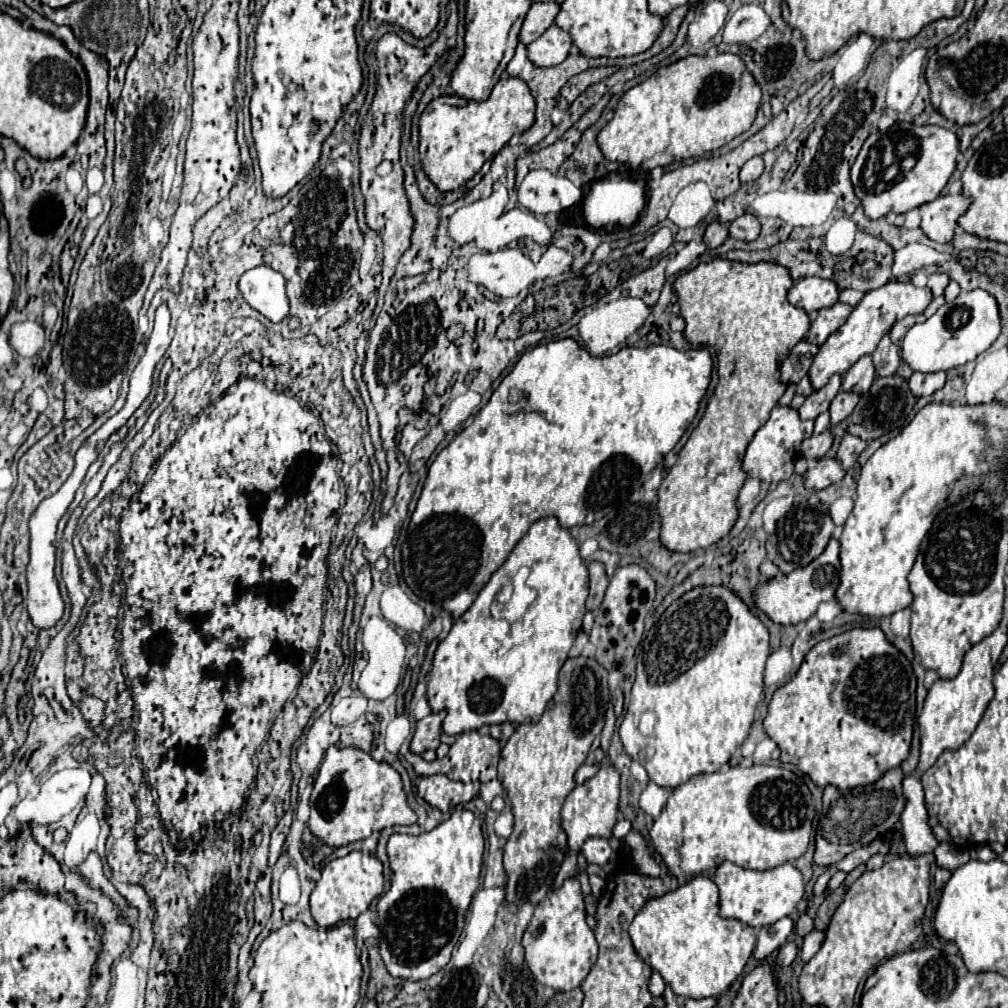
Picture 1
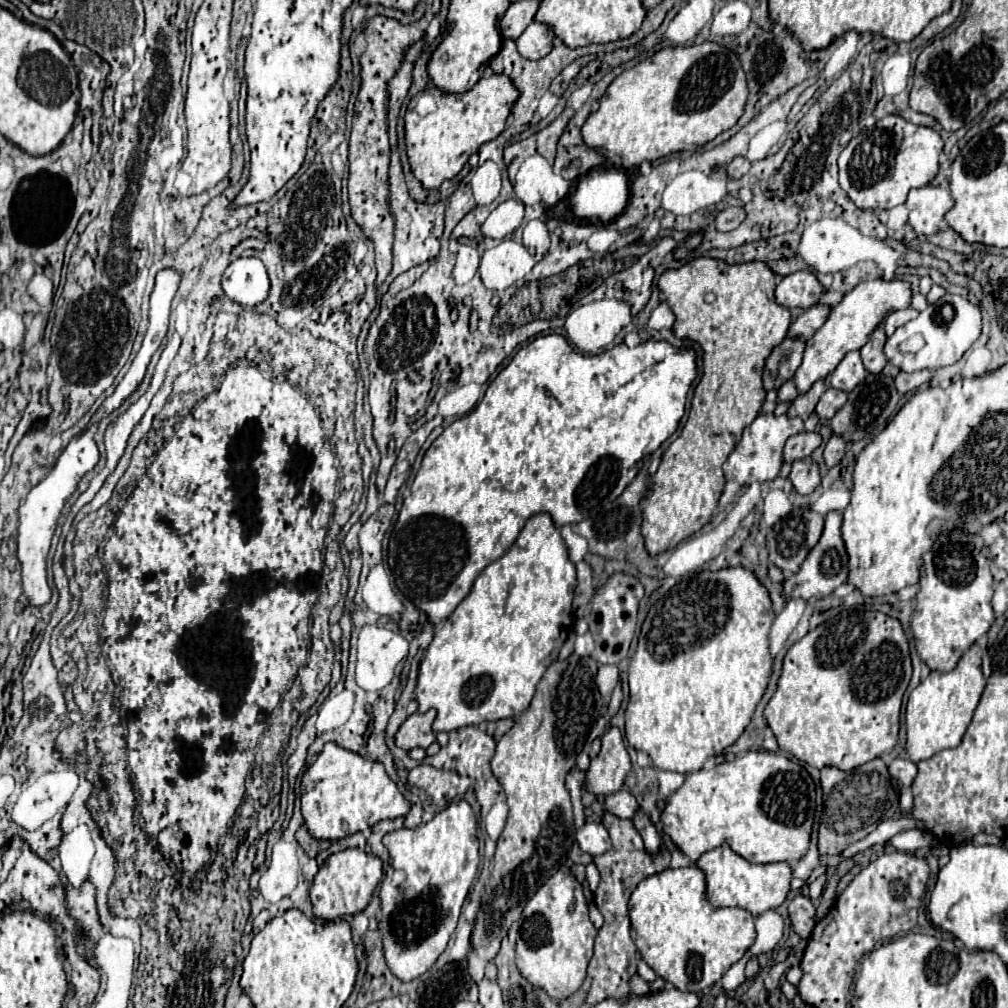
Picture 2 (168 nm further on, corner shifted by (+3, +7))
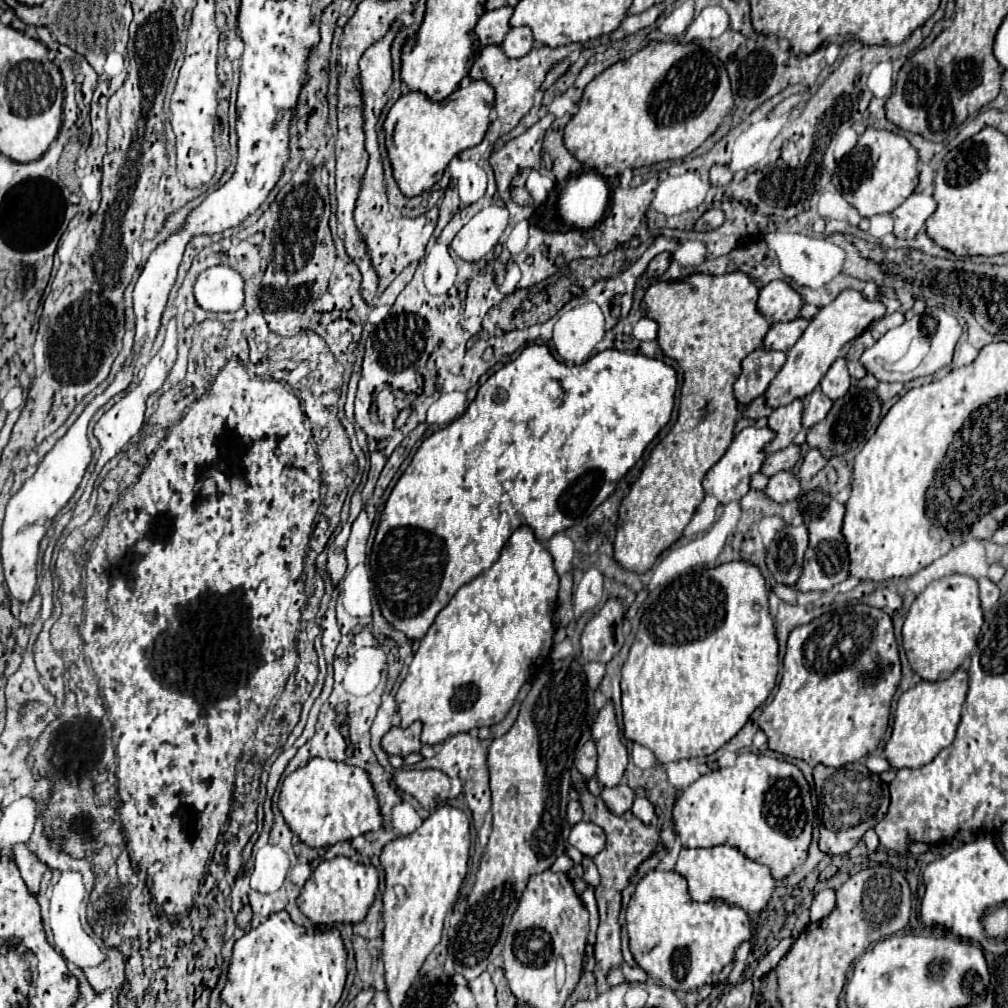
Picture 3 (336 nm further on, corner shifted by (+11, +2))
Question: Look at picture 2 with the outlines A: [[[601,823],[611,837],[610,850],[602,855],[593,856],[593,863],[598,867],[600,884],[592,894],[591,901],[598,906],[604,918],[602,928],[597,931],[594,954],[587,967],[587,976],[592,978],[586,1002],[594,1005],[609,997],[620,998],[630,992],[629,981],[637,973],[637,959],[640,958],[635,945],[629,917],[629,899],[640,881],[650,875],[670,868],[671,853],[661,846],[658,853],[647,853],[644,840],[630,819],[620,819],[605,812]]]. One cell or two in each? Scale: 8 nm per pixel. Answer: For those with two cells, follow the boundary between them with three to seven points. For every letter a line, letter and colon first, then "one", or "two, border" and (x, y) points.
A: one

